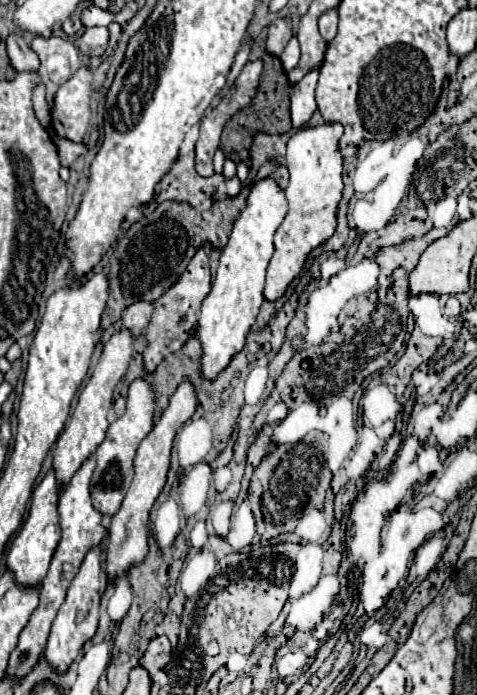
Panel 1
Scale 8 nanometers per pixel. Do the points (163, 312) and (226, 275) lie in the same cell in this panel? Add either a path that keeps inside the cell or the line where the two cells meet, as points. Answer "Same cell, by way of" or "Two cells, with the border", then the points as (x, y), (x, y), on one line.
Two cells, with the border (194, 333), (197, 325), (197, 314), (199, 314), (202, 301), (208, 296), (211, 289), (211, 282), (213, 282), (214, 278), (213, 271)

